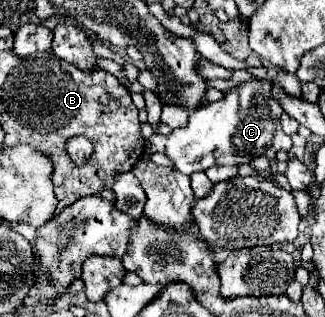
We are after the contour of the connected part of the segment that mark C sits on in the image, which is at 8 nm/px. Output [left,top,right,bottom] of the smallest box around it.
[147,78,291,176]

